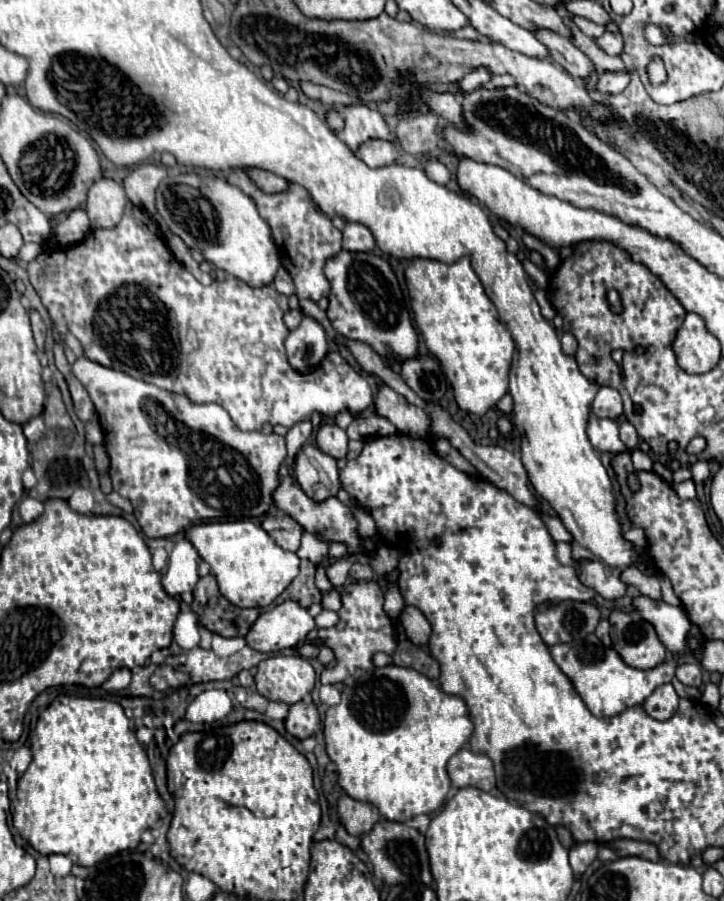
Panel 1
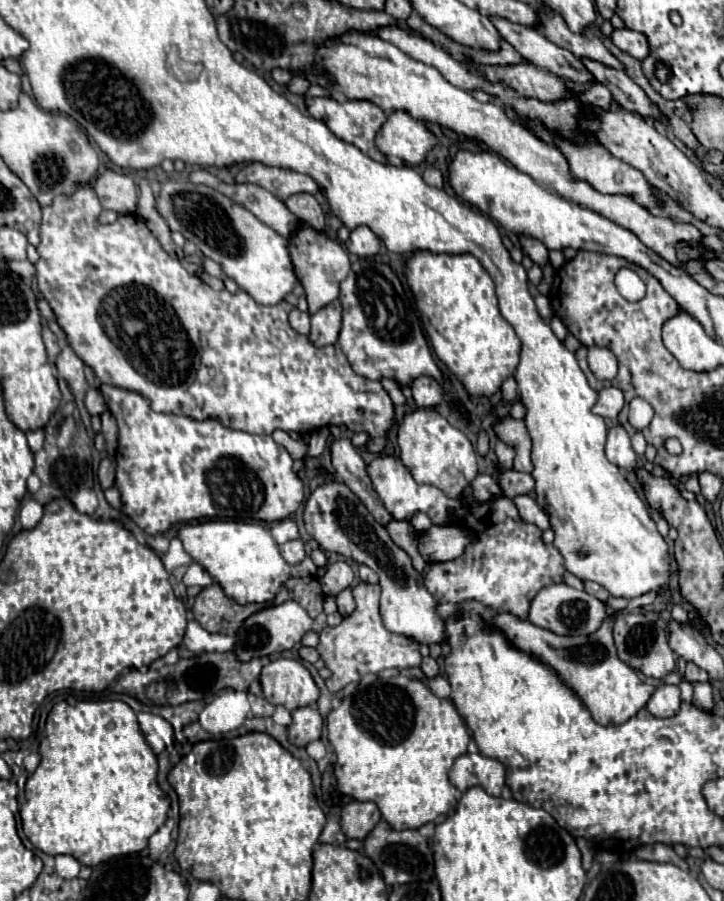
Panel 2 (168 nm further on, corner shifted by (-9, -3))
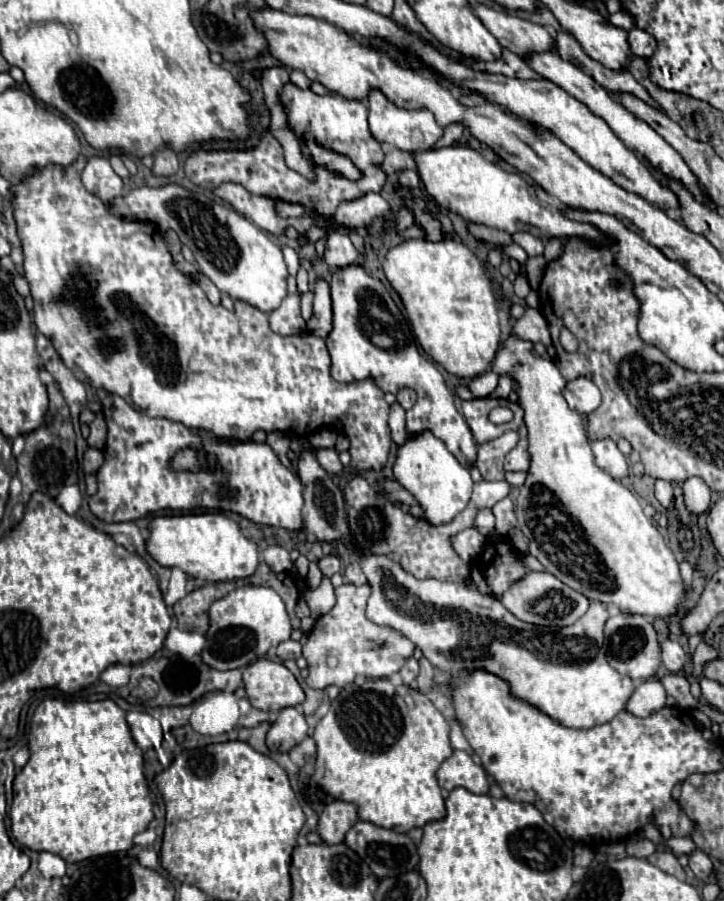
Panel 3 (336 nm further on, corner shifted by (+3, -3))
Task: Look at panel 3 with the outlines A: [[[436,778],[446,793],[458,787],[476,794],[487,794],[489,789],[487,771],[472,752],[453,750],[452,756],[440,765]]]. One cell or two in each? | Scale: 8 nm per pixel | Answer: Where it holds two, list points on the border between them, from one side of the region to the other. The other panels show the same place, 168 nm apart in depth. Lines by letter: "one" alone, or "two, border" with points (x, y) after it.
A: one

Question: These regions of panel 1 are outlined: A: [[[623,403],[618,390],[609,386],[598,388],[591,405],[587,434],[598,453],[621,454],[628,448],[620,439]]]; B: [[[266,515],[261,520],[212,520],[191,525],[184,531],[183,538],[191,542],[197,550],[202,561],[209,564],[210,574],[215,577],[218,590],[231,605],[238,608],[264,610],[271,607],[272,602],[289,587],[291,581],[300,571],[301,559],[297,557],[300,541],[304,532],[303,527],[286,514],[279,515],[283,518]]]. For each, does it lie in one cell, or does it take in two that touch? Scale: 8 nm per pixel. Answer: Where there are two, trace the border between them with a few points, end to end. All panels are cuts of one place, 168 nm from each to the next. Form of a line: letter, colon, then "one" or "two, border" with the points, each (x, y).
A: two, border (591, 410), (599, 418), (618, 420)
B: two, border (259, 521), (264, 531), (280, 547), (295, 552)

